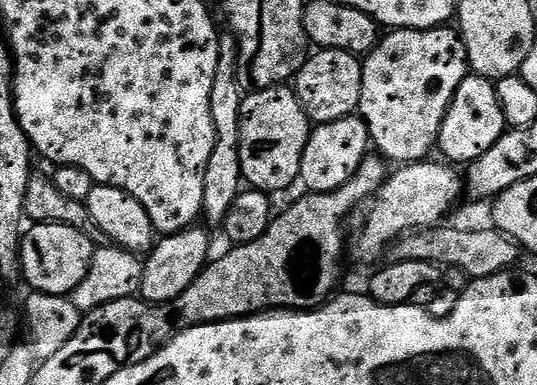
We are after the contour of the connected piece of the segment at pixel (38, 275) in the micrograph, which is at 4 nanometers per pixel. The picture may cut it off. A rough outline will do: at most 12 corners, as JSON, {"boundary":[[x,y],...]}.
{"boundary":[[32,223],[20,241],[23,282],[71,296],[94,239],[65,223]]}

